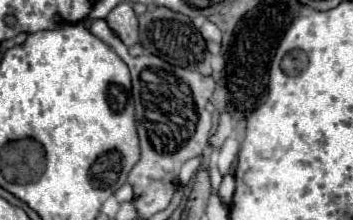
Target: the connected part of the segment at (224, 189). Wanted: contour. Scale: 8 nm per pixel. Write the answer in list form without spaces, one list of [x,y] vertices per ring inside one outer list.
[[[231,174],[223,176],[223,182],[219,186],[219,194],[223,198],[223,202],[229,202],[233,198],[233,192],[235,192],[235,178]]]

